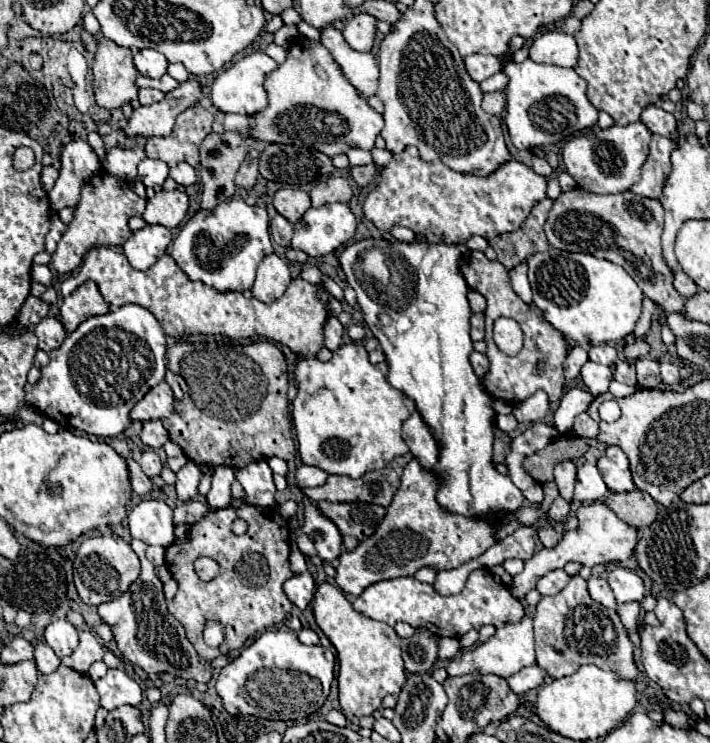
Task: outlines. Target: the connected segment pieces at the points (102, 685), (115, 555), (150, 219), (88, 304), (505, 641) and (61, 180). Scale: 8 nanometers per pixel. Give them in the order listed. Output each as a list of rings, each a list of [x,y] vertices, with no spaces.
[[[108,669],[108,673],[96,681],[100,705],[108,711],[120,705],[138,705],[142,701],[142,689],[122,669]]]
[[[116,535],[86,539],[76,551],[74,583],[80,599],[86,605],[100,605],[118,599],[122,593],[128,591],[128,587],[138,579],[138,575],[140,575],[140,561],[136,553],[132,551],[130,543],[126,543]]]
[[[158,191],[148,199],[142,219],[150,225],[164,225],[168,229],[178,227],[187,215],[189,197],[182,191]]]
[[[84,281],[78,289],[72,291],[70,297],[64,299],[60,307],[62,323],[68,333],[72,333],[88,317],[104,313],[108,313],[108,303],[102,299],[94,281]]]
[[[524,617],[520,623],[510,623],[498,629],[494,637],[490,637],[486,643],[480,643],[474,649],[460,651],[454,659],[450,659],[446,671],[448,675],[466,675],[466,673],[482,673],[482,675],[498,675],[498,677],[510,677],[518,673],[522,667],[534,665],[534,633],[532,633],[532,619]]]
[[[88,141],[68,143],[62,151],[62,169],[54,189],[48,193],[54,211],[74,207],[80,199],[82,185],[100,171],[100,161]]]

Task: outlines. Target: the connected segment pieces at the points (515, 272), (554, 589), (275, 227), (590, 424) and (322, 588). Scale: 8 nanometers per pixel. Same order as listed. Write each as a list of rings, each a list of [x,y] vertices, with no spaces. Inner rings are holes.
[[[524,261],[524,263],[516,265],[516,267],[512,267],[512,269],[508,271],[508,275],[510,275],[510,283],[512,283],[514,291],[530,305],[532,301],[530,301],[530,285],[528,285],[526,271],[528,271],[528,265],[526,265],[526,261]]]
[[[556,569],[556,571],[550,571],[548,575],[544,575],[544,577],[538,581],[536,589],[538,589],[542,595],[556,595],[556,593],[560,593],[560,591],[566,587],[568,581],[570,581],[570,575],[568,575],[564,569]]]
[[[276,215],[270,223],[270,233],[278,245],[288,247],[292,239],[292,223],[288,223],[288,219],[284,219],[282,215]]]
[[[580,413],[574,421],[574,433],[582,439],[596,439],[598,423],[588,413]]]
[[[328,581],[318,585],[312,609],[318,627],[338,653],[338,689],[342,711],[354,717],[372,715],[386,695],[398,695],[406,683],[406,671],[400,657],[400,637],[388,623],[358,613],[344,593]]]

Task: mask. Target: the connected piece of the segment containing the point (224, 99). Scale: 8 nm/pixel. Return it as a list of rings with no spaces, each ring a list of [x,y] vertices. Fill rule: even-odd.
[[[254,51],[242,57],[240,61],[236,61],[232,67],[228,67],[224,73],[220,73],[214,79],[212,89],[210,89],[214,107],[218,107],[222,113],[238,113],[238,115],[252,115],[252,113],[262,111],[268,105],[264,81],[266,81],[266,75],[272,73],[274,69],[278,69],[278,63],[262,51]]]

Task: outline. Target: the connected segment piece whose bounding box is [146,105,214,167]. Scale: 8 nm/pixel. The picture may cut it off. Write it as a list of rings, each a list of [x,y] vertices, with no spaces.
[[[194,105],[178,115],[176,127],[168,137],[150,137],[146,143],[146,155],[160,159],[168,167],[182,161],[196,167],[200,161],[200,143],[212,131],[214,115],[200,105]]]

